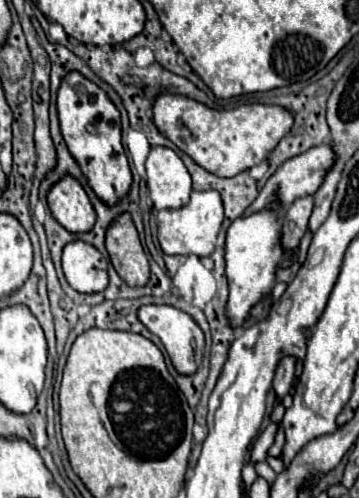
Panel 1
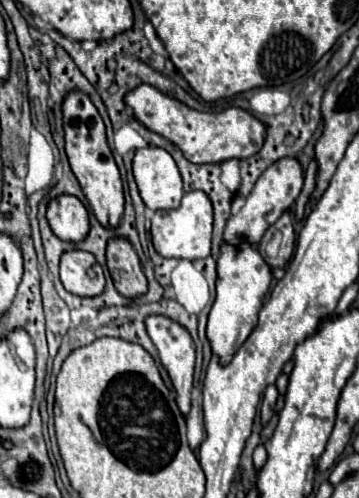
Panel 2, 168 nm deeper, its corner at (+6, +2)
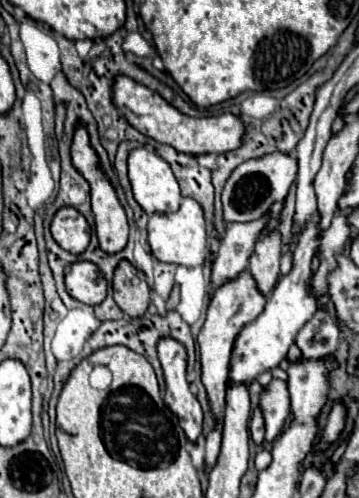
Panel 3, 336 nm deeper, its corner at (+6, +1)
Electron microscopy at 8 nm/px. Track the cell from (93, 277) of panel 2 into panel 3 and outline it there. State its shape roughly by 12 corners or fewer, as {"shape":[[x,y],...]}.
{"shape":[[74,262],[66,290],[84,304],[106,298],[106,278],[94,262]]}

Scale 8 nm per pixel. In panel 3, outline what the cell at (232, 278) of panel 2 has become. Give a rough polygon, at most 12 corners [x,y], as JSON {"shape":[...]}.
{"shape":[[250,270],[218,286],[198,334],[202,382],[218,426],[220,452],[228,362],[240,330],[266,306]]}

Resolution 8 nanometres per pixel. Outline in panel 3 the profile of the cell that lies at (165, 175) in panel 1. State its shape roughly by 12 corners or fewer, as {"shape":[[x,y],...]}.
{"shape":[[128,156],[136,202],[146,214],[176,212],[180,186],[164,158]]}

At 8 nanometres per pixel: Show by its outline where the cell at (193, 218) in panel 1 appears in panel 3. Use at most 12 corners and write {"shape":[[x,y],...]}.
{"shape":[[194,198],[152,214],[148,244],[160,262],[202,266],[206,220]]}

